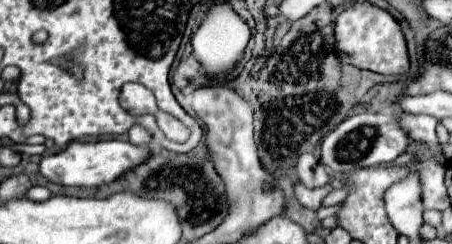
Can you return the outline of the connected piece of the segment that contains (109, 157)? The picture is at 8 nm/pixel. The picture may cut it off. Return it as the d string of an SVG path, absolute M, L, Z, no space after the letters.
M73 141L63 153L47 155L39 163L39 171L45 179L59 185L73 185L73 187L101 187L109 185L127 171L135 169L137 165L143 165L151 155L149 147L137 147L129 141L97 141L97 143L79 143Z

